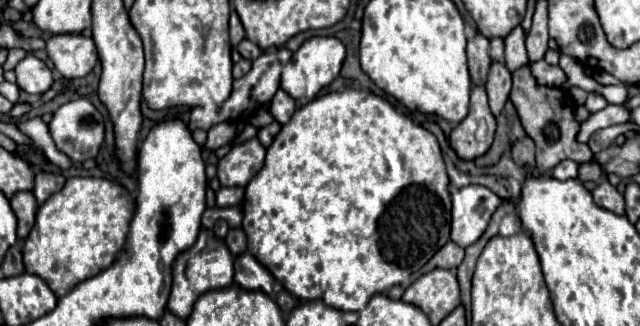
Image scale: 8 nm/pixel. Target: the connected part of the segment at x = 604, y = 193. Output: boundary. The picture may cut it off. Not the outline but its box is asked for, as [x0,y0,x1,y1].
[592,181,624,215]

